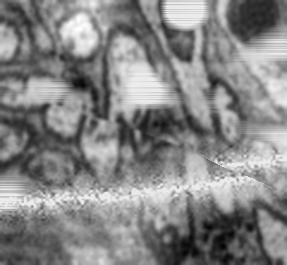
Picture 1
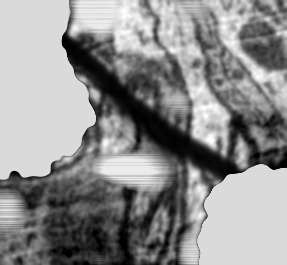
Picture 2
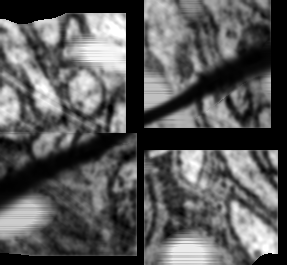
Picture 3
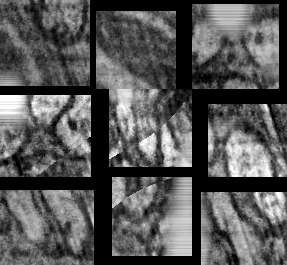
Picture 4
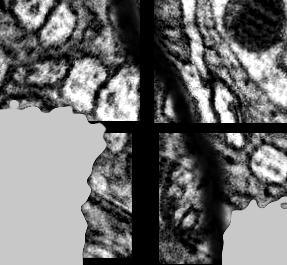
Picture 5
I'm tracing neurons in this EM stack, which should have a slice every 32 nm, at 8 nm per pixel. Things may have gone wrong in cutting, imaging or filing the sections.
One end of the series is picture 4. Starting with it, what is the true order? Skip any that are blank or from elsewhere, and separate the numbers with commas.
4, 5, 1, 3, 2

